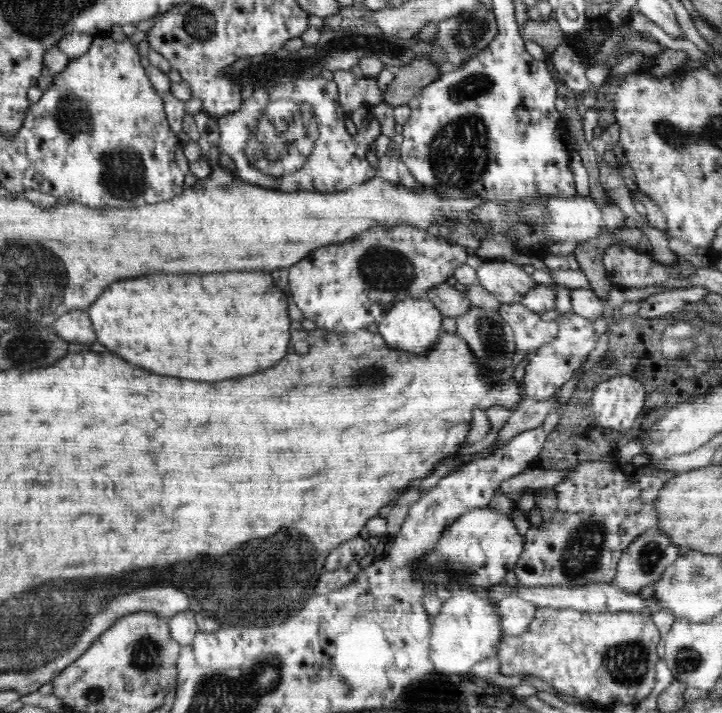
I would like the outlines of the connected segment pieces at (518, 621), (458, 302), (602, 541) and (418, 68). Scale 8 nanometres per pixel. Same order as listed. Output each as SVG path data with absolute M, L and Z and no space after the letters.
M506 596L496 605L504 635L519 635L528 630L536 608L531 602L526 602L517 596Z
M447 283L432 286L426 296L446 318L458 318L458 316L466 314L470 310L470 306L473 306L468 298Z
M602 457L571 467L568 476L553 486L558 499L554 515L538 528L530 527L524 536L524 550L513 568L519 584L581 587L613 583L618 561L627 546L656 526L654 500L669 477L670 473L650 465L637 468L624 458L612 461Z
M416 58L408 62L406 66L396 70L394 79L387 85L382 103L388 103L394 108L398 104L406 103L409 95L440 78L440 67L427 58Z

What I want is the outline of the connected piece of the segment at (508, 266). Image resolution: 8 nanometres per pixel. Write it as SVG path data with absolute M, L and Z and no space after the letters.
M501 259L483 262L476 270L476 277L480 286L483 286L484 289L488 290L488 292L501 304L520 303L523 296L530 288L537 284L534 279L532 279L531 275L524 271L520 264Z

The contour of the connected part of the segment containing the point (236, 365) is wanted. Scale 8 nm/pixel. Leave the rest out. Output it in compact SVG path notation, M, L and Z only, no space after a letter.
M264 270L240 271L240 272L218 272L218 274L188 274L188 276L172 276L172 274L150 274L136 280L126 282L114 282L98 297L98 300L91 304L88 310L94 330L98 334L98 342L118 354L120 358L128 360L130 364L142 366L146 370L152 370L162 376L174 376L174 378L188 378L188 380L202 380L202 382L218 382L232 376L246 376L260 372L264 368L276 366L286 354L288 354L288 342L290 342L290 315L288 314L288 299L286 292L275 286L270 273Z

